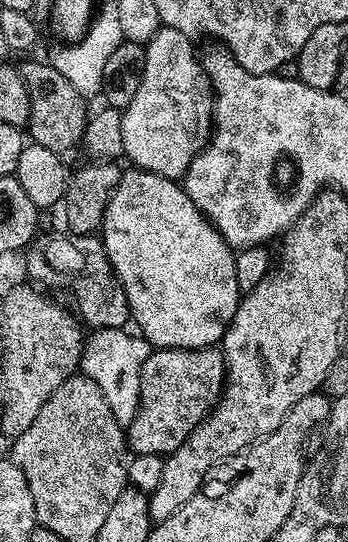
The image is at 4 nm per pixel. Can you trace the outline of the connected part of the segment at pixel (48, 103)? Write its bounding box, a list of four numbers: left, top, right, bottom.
[18,63,89,153]

